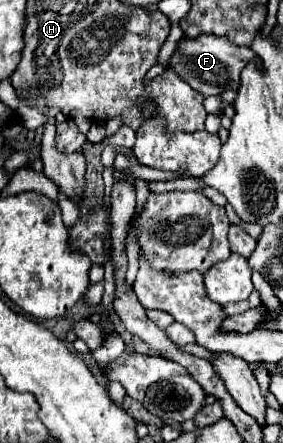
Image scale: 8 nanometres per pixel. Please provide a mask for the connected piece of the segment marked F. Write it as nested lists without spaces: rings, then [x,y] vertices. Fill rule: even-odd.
[[[207,33],[201,37],[183,35],[183,39],[177,43],[177,49],[173,51],[173,55],[169,59],[169,67],[185,83],[189,83],[193,89],[197,89],[197,93],[201,93],[203,97],[211,97],[211,95],[221,95],[229,89],[237,91],[239,73],[243,71],[243,67],[249,61],[255,61],[255,53],[249,47],[231,45],[229,37],[213,37],[213,33]]]

